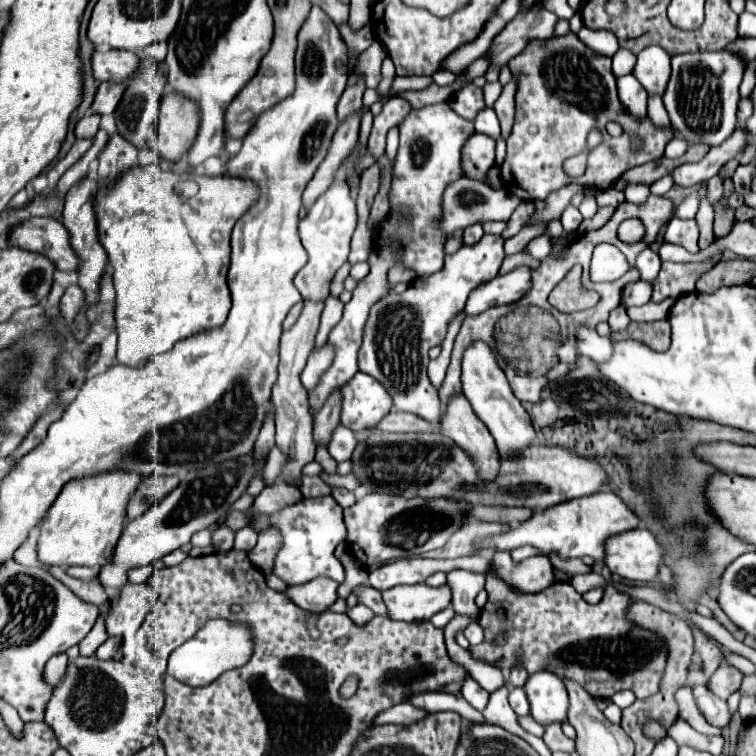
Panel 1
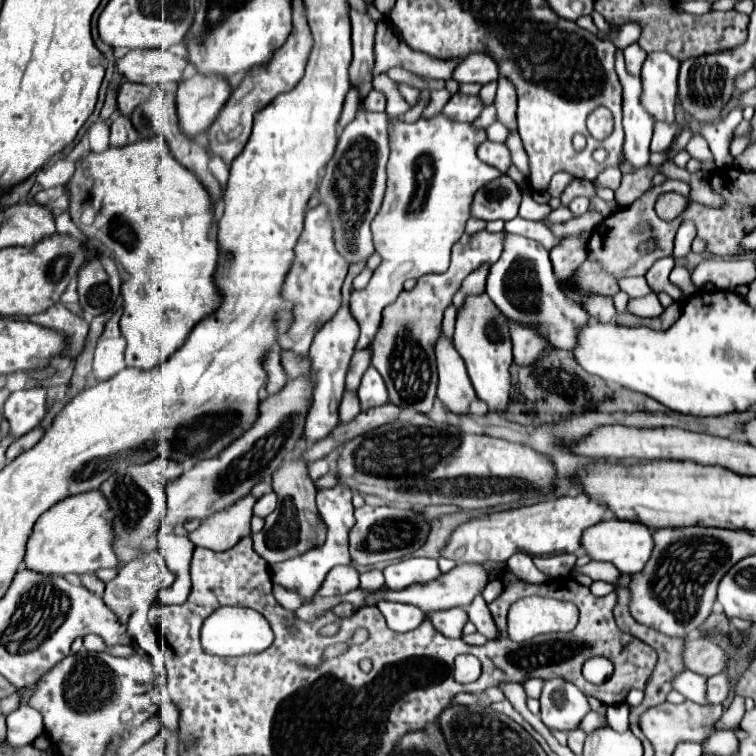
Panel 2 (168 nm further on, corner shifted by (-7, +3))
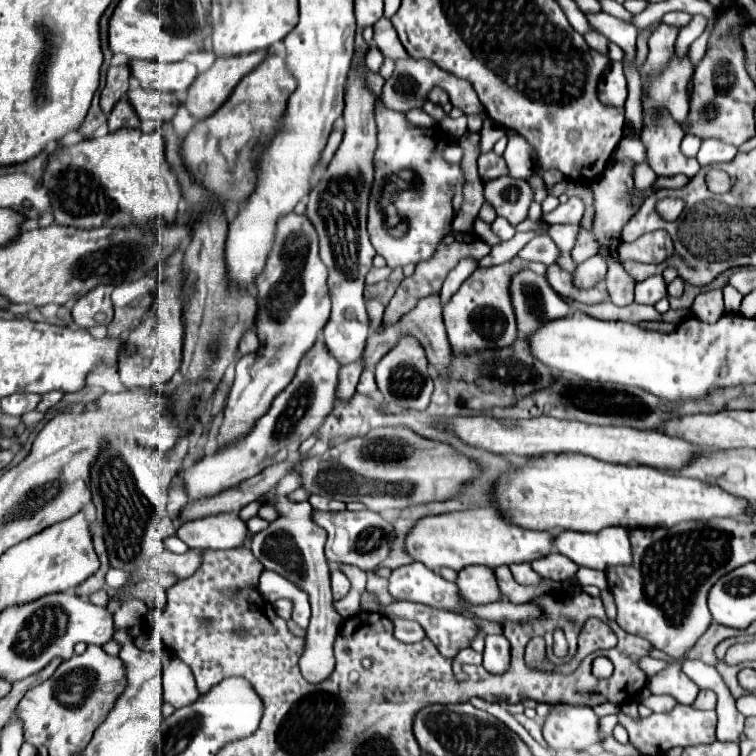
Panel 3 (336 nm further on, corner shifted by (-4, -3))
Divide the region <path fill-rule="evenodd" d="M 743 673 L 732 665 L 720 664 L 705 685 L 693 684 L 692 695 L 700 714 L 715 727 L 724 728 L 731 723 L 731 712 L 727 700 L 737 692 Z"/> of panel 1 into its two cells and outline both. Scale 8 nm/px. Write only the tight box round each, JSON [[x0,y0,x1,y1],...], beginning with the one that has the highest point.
[[706,664,743,700],[691,684,732,728]]

